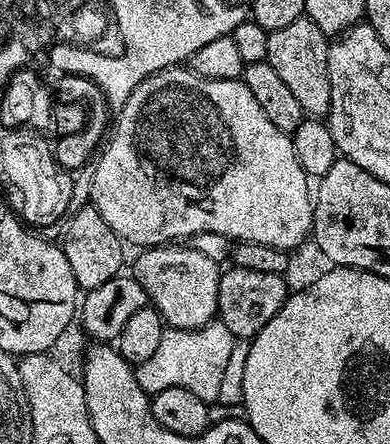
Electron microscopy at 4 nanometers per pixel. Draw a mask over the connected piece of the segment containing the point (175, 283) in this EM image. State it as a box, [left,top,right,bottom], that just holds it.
[131,247,221,329]

